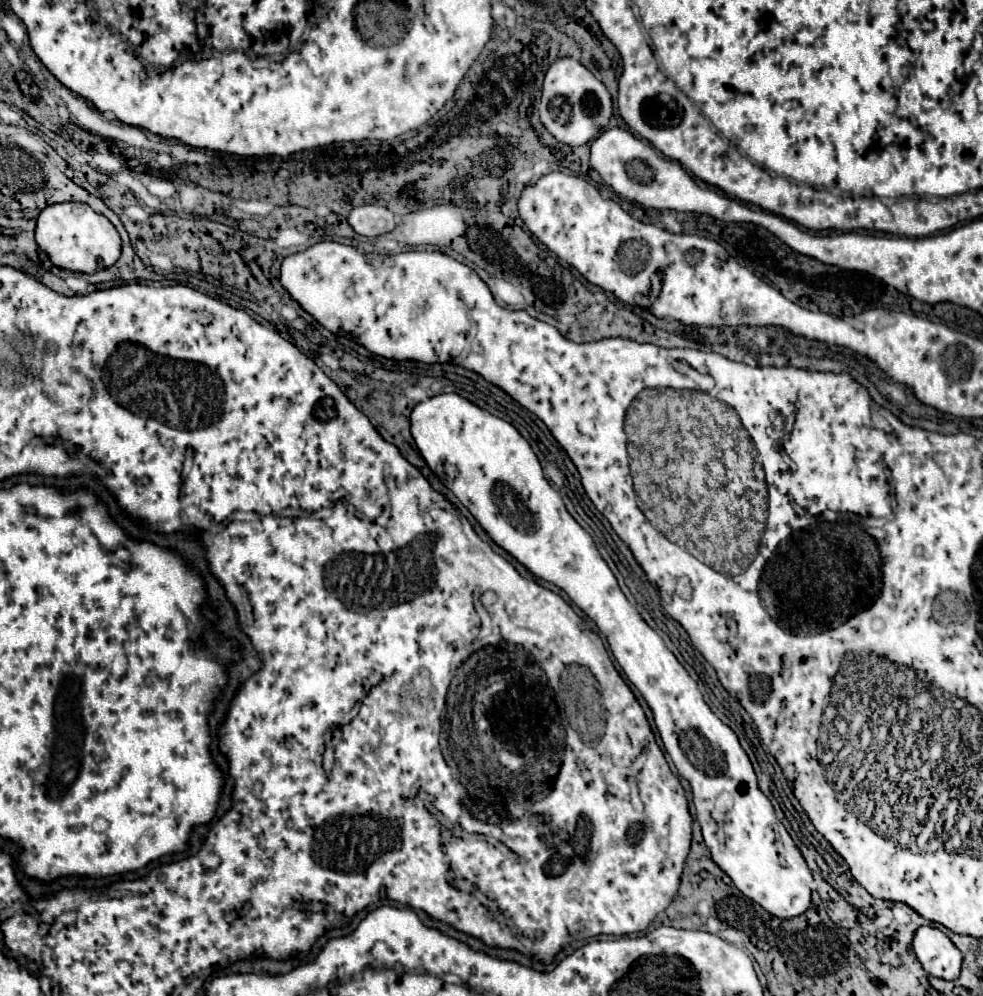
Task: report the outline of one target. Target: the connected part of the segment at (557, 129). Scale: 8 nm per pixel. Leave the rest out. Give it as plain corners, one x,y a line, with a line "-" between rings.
565,56
565,58
557,58
545,74
539,114
543,126
559,142
569,146
581,146
595,140
601,134
601,130
607,126
613,114
613,100
607,88
603,86
603,82
599,82
579,60

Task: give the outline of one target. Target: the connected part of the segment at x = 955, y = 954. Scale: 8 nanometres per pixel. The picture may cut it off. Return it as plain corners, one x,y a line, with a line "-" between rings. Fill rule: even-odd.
917,928
913,936
913,952
921,966
937,978
955,980
961,972
961,952
939,928

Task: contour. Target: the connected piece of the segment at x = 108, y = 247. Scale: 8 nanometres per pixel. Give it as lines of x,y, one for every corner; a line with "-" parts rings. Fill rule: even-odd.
79,202
47,206
37,218
35,240
57,268
71,272
93,274
97,270
113,266
121,256
121,238
115,226
103,214
97,214
91,206

